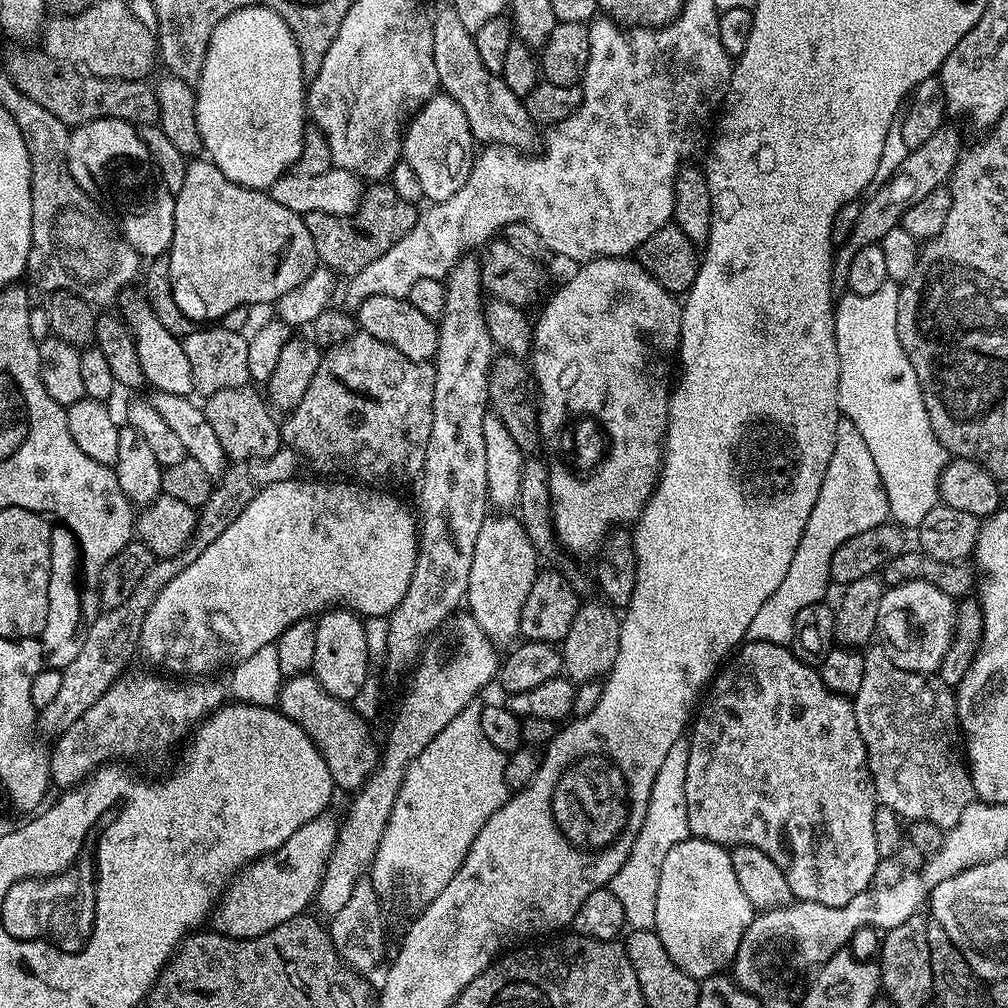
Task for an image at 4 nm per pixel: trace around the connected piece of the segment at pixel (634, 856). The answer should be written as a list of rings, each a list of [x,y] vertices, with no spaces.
[[[681,738],[674,746],[670,746],[670,754],[666,754],[666,762],[662,762],[662,770],[658,770],[658,778],[654,778],[642,830],[638,830],[638,838],[634,838],[634,846],[626,862],[622,862],[622,870],[614,874],[610,885],[614,898],[618,898],[619,904],[622,905],[624,923],[632,930],[655,929],[654,906],[662,862],[666,862],[666,854],[670,854],[670,850],[674,850],[678,842],[689,839],[690,836],[686,818],[686,790],[684,789],[687,757],[687,739]]]

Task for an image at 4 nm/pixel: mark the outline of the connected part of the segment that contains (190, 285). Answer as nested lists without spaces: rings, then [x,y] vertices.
[[[207,158],[189,159],[186,179],[182,182],[182,190],[178,190],[174,195],[176,197],[174,202],[174,238],[166,255],[170,262],[174,302],[178,302],[178,310],[182,310],[182,314],[186,314],[186,318],[190,318],[193,322],[220,322],[223,321],[226,314],[230,314],[230,310],[248,308],[253,306],[252,304],[275,305],[276,301],[282,298],[282,294],[294,290],[294,286],[302,286],[302,282],[306,282],[306,278],[310,278],[312,271],[317,268],[318,261],[314,250],[314,238],[310,238],[310,230],[306,230],[303,215],[274,202],[274,198],[267,191],[238,186],[233,177],[222,171],[218,166],[214,166],[211,160]]]

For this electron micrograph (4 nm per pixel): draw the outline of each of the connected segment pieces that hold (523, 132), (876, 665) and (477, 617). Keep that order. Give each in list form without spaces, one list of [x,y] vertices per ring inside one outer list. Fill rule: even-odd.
[[[450,6],[440,8],[431,17],[434,36],[434,67],[438,70],[443,95],[454,98],[470,122],[473,141],[481,145],[501,144],[507,148],[527,149],[537,129],[532,123],[523,99],[506,86],[499,74],[486,70],[478,58],[478,46],[473,33],[462,26],[458,14]],[[481,140],[481,141],[480,141]]]
[[[879,644],[867,647],[863,665],[862,683],[852,701],[858,732],[866,746],[867,764],[877,801],[894,810],[901,819],[933,822],[945,830],[952,828],[961,818],[962,811],[976,798],[971,771],[961,748],[962,734],[953,689],[942,683],[939,675],[902,670]]]
[[[512,514],[489,515],[482,530],[478,530],[478,542],[474,545],[466,608],[482,634],[497,646],[511,645],[520,636],[522,606],[526,606],[530,586],[534,586],[536,562],[538,555],[519,519]]]

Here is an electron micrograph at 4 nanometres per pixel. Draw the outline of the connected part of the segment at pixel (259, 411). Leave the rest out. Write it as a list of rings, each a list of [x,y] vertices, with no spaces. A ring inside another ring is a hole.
[[[252,386],[218,390],[203,401],[206,418],[214,434],[218,434],[218,442],[222,442],[222,450],[229,461],[270,458],[270,454],[282,447],[281,425],[275,420],[277,417],[267,399],[255,390]]]

